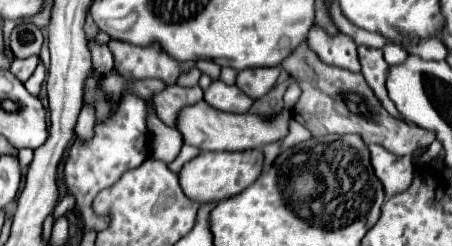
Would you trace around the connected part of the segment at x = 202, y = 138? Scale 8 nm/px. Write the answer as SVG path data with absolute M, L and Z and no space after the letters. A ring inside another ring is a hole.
M204 100L190 104L188 108L180 110L180 116L176 118L178 130L184 138L184 144L196 146L200 150L250 150L250 148L262 148L274 140L280 140L288 134L288 120L290 120L290 112L282 110L278 116L266 120L262 116L256 114L226 114L220 112L208 104L204 104Z

